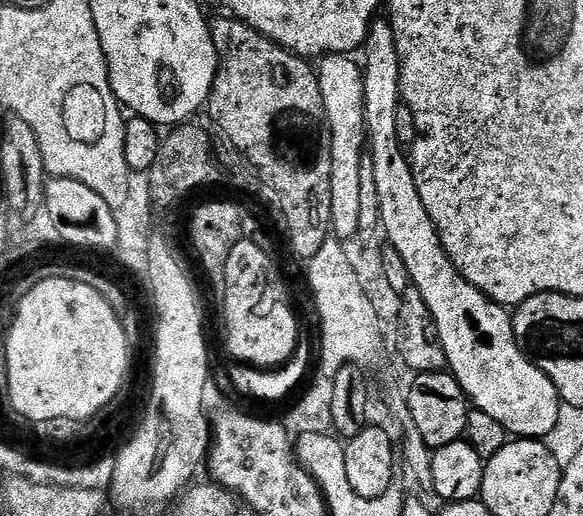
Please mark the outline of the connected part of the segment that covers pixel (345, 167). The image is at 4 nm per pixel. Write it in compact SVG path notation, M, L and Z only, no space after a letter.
M325 54L318 74L327 119L332 130L332 148L328 164L331 167L331 207L330 223L335 236L348 241L361 228L362 204L361 163L364 160L368 132L365 121L365 93L363 68L347 54Z

